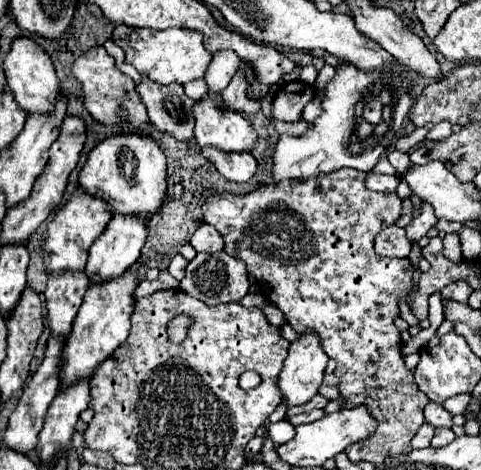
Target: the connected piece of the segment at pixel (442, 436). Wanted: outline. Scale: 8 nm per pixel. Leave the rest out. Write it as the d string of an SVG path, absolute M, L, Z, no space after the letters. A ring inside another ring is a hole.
M436 429L430 445L432 445L432 447L444 447L444 445L448 445L454 437L456 437L456 435L452 433L452 429Z

